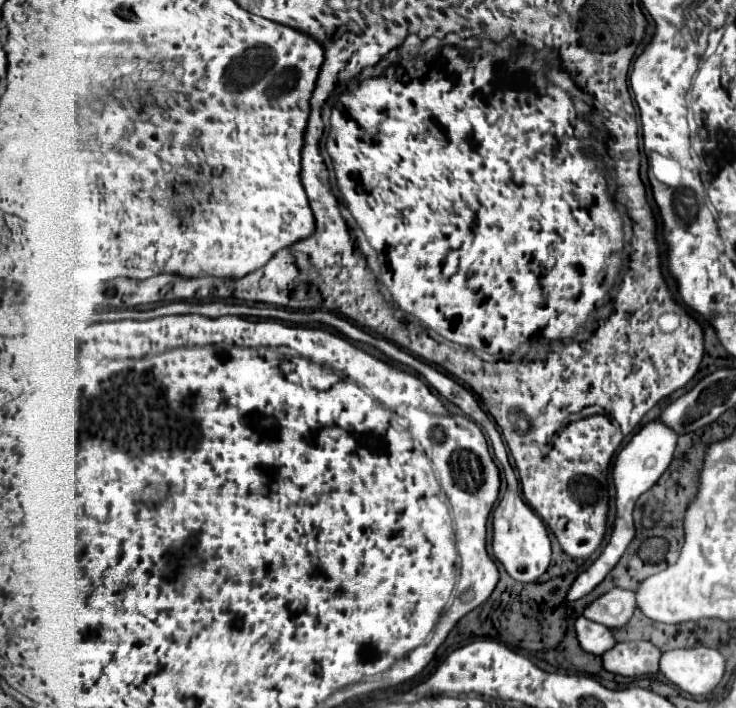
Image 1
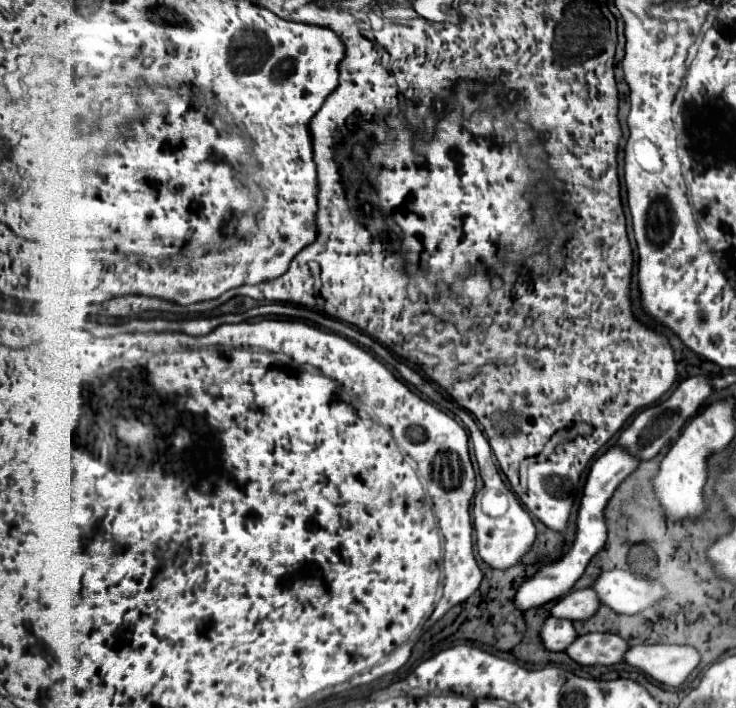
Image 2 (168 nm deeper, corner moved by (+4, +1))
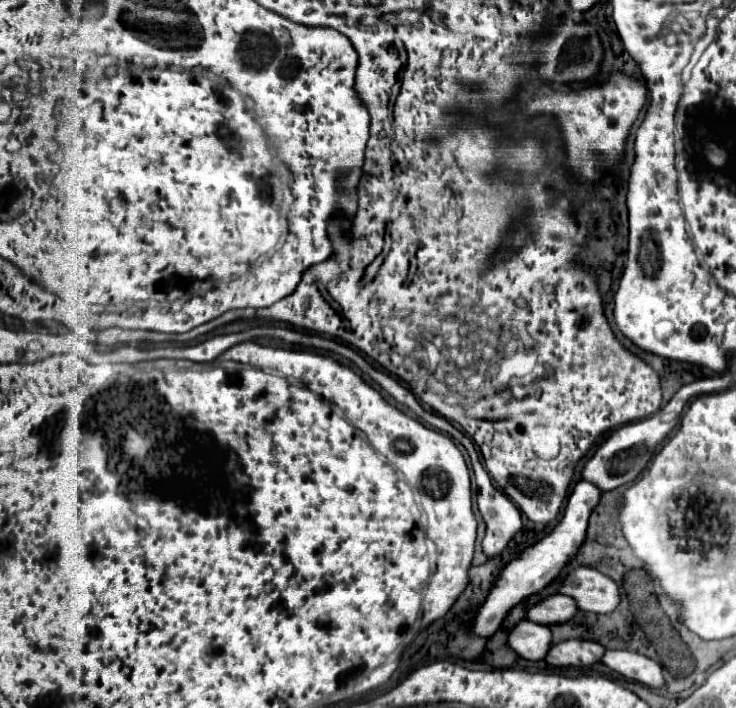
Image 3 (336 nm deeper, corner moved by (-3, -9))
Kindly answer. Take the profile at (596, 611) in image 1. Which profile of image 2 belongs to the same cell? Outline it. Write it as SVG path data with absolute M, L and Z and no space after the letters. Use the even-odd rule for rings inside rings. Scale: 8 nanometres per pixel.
M591 588L571 590L551 608L551 614L555 618L567 618L567 620L589 620L597 614L599 606L601 600L597 600L597 594Z

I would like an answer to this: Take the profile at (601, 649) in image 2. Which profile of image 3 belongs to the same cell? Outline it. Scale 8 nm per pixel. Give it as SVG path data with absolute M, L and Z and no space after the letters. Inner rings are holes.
M574 638L568 642L552 644L544 660L550 666L590 666L594 662L600 662L602 652L604 646L600 646L598 642Z

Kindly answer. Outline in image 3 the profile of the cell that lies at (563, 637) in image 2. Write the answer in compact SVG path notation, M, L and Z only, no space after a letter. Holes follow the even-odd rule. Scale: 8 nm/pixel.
M520 620L508 632L506 644L524 660L540 660L546 656L552 644L552 634L548 626L534 624L530 620Z

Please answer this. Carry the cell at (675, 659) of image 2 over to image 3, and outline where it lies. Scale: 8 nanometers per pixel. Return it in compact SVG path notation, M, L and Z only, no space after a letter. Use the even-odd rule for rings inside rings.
M606 648L600 662L606 664L610 670L622 674L628 680L646 684L650 688L664 688L662 666L638 652Z

